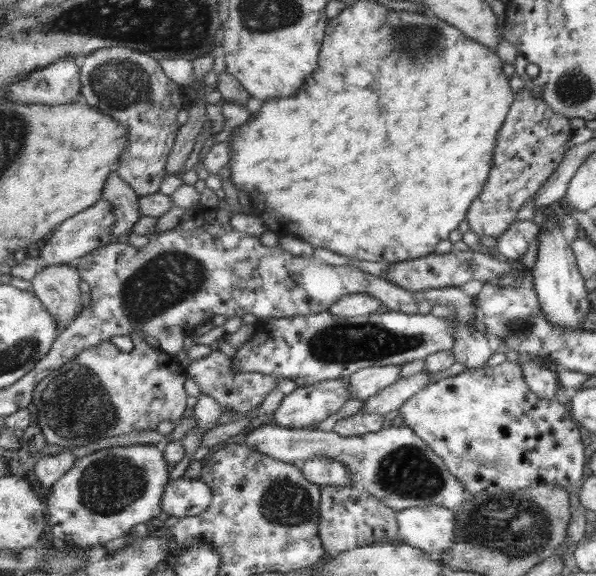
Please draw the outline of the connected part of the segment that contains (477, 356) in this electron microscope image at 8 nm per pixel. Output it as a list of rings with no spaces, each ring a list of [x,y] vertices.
[[[460,327],[456,338],[457,343],[452,352],[459,363],[465,365],[466,369],[479,369],[486,365],[492,353],[481,333]]]

